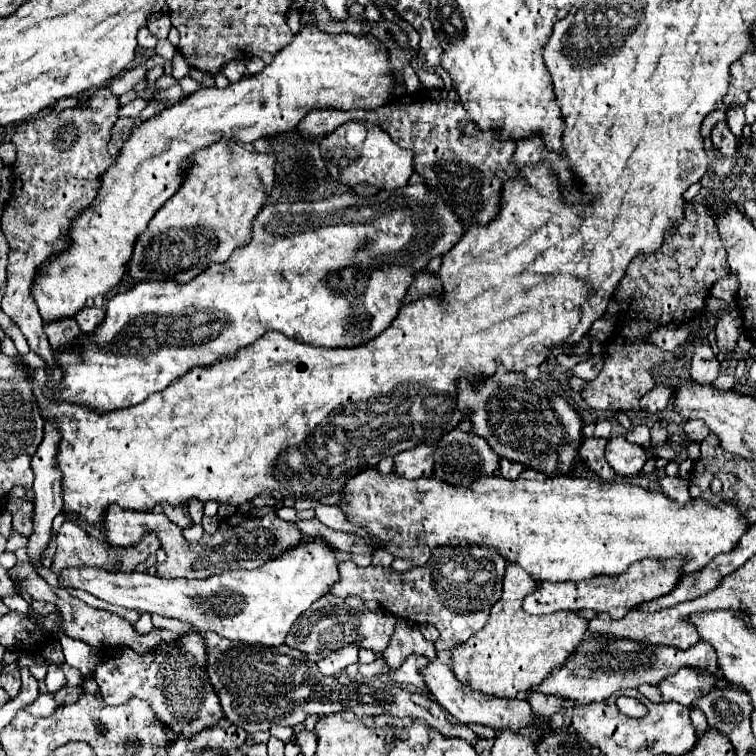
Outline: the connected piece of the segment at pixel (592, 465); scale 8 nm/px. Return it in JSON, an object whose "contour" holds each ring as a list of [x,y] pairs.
{"contour":[[[587,438],[587,440],[583,440],[583,446],[579,450],[579,458],[597,476],[601,476],[605,480],[613,480],[617,474],[605,460],[605,446],[607,446],[605,438]]]}

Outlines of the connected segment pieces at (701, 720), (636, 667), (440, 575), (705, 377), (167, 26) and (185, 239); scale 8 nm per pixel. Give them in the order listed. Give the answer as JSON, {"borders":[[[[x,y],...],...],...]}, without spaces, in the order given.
{"borders":[[[[693,708],[691,722],[693,722],[693,726],[695,726],[695,730],[697,730],[697,734],[699,734],[699,736],[703,736],[703,732],[707,732],[707,728],[709,728],[709,724],[707,724],[707,720],[705,720],[703,712],[701,712],[701,710],[697,710],[697,708]]],[[[585,636],[577,650],[569,656],[569,660],[553,674],[553,678],[543,680],[533,690],[545,694],[557,694],[573,702],[601,702],[607,696],[637,688],[639,684],[659,684],[661,678],[675,674],[679,668],[705,668],[709,672],[717,672],[717,656],[715,650],[705,644],[697,642],[687,650],[669,648],[669,646],[649,646],[631,640],[615,640],[615,638],[599,638],[599,636]]],[[[437,548],[427,566],[395,572],[393,568],[355,566],[351,560],[339,564],[339,580],[331,586],[335,596],[361,596],[363,600],[379,600],[393,616],[403,616],[417,624],[437,626],[441,634],[441,650],[469,640],[479,632],[489,616],[491,606],[501,598],[505,576],[505,560],[489,548]]],[[[709,342],[695,344],[691,358],[691,378],[699,384],[711,384],[721,372],[721,362],[713,354]]],[[[161,14],[157,20],[149,22],[147,28],[149,28],[151,34],[155,34],[157,38],[167,38],[167,34],[169,34],[169,30],[171,30],[171,18],[169,18],[169,14]]],[[[219,140],[219,144],[211,144],[211,148],[203,148],[203,152],[195,154],[195,164],[187,168],[187,176],[183,176],[183,184],[179,190],[157,210],[151,218],[147,230],[137,238],[133,256],[127,262],[125,278],[131,282],[143,280],[175,280],[189,282],[201,270],[205,270],[213,262],[229,260],[235,248],[241,248],[251,238],[251,222],[263,208],[273,182],[275,182],[275,156],[259,154],[245,144],[235,144],[229,140]]]]}

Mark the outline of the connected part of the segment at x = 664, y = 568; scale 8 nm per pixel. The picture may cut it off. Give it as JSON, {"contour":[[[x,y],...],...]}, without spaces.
{"contour":[[[643,560],[633,564],[625,574],[617,576],[597,576],[581,582],[557,582],[557,584],[537,584],[537,588],[525,596],[523,610],[529,614],[551,614],[557,610],[595,610],[607,612],[611,618],[621,618],[627,610],[641,602],[659,598],[671,592],[681,578],[683,560]]]}

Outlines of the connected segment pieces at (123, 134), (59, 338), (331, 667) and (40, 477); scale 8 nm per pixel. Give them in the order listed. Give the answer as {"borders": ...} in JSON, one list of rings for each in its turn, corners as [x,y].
{"borders":[[[[119,118],[119,120],[115,122],[115,128],[111,128],[109,152],[111,152],[111,156],[113,156],[113,158],[121,152],[123,144],[125,144],[125,142],[127,142],[127,138],[131,136],[133,126],[135,126],[135,120],[133,120],[133,118]]],[[[63,318],[63,320],[55,320],[51,324],[45,324],[45,334],[51,342],[53,352],[59,348],[65,348],[67,344],[75,342],[75,336],[79,336],[79,326],[73,318]]],[[[349,644],[347,648],[331,652],[331,656],[325,656],[323,660],[319,660],[317,666],[319,666],[319,670],[323,674],[337,676],[337,674],[341,674],[353,662],[359,662],[359,646],[357,644]]],[[[45,422],[45,438],[41,442],[41,446],[37,448],[37,454],[31,460],[31,468],[35,474],[35,484],[33,484],[33,492],[35,492],[35,512],[33,512],[33,534],[27,538],[27,554],[33,562],[33,566],[37,568],[41,564],[43,552],[51,540],[51,522],[53,518],[63,510],[63,494],[61,494],[61,472],[55,466],[55,454],[57,454],[57,444],[59,444],[59,432],[57,426],[51,422]]]]}

